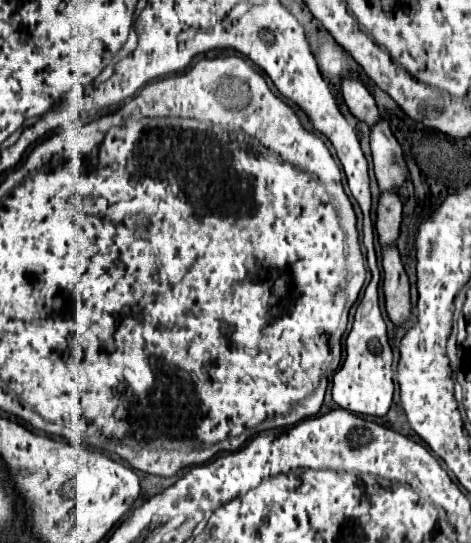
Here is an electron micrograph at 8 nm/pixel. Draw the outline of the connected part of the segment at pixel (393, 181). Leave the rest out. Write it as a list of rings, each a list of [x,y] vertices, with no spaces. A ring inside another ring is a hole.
[[[380,118],[370,128],[370,150],[380,190],[398,188],[400,184],[404,184],[406,166],[402,162],[402,150],[384,118]]]

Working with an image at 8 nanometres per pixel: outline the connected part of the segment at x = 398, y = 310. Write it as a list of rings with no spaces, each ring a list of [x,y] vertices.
[[[382,246],[386,310],[394,324],[402,324],[410,314],[410,284],[396,246]]]

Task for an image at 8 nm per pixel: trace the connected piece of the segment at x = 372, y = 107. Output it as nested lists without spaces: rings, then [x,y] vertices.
[[[342,78],[342,96],[344,96],[344,102],[348,104],[350,112],[356,118],[364,120],[368,126],[372,126],[380,118],[372,94],[366,90],[366,86],[360,80]]]

